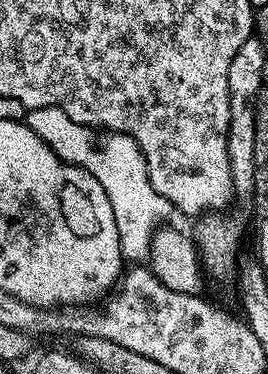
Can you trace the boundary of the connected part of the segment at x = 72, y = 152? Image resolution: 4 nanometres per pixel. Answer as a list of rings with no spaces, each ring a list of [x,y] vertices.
[[[58,106],[30,110],[23,121],[35,136],[39,136],[39,140],[51,147],[55,156],[70,166],[91,172],[91,176],[103,184],[103,192],[107,192],[107,200],[111,200],[111,212],[115,212],[122,259],[129,264],[144,263],[149,256],[154,232],[164,227],[168,223],[165,221],[174,217],[175,211],[168,200],[151,188],[145,157],[137,141],[126,134],[98,132],[94,127],[79,124]]]

